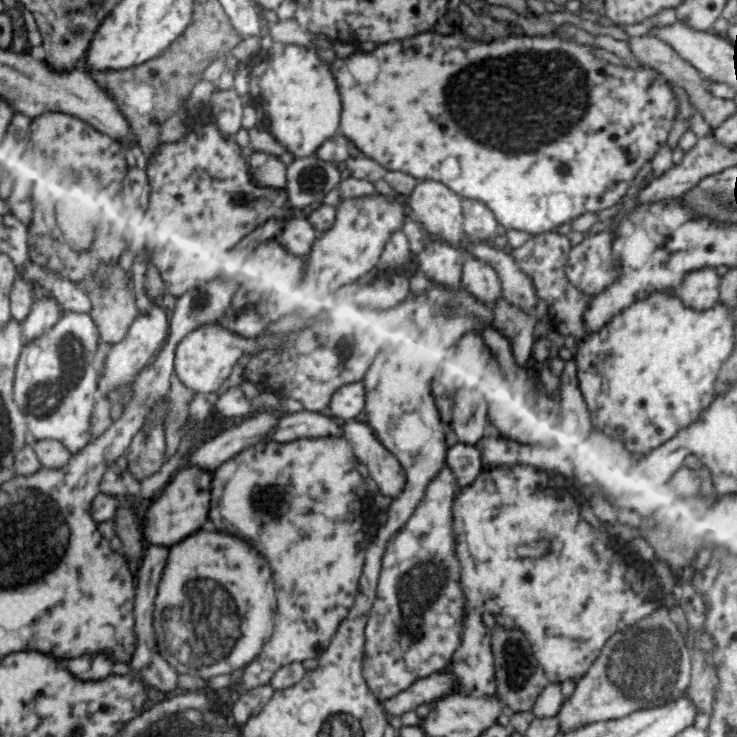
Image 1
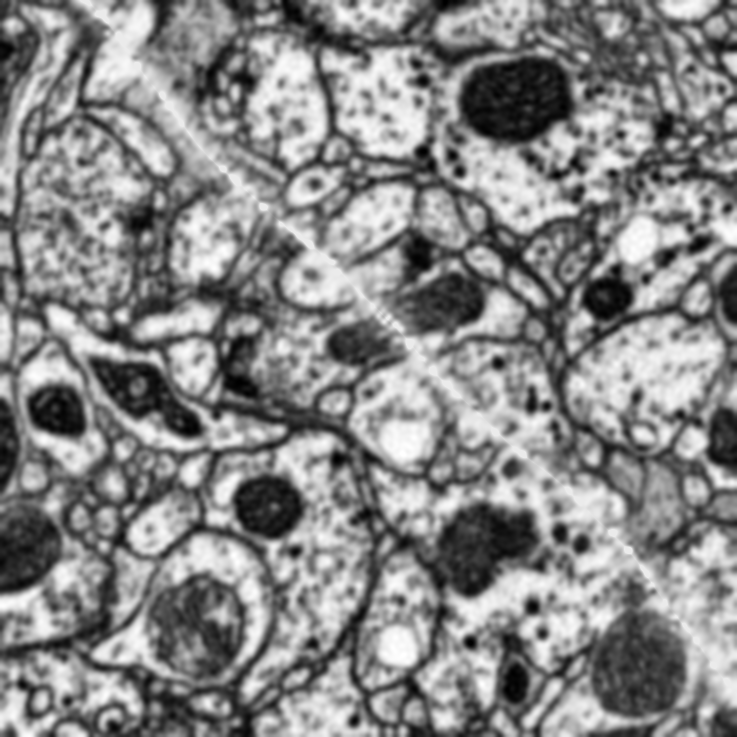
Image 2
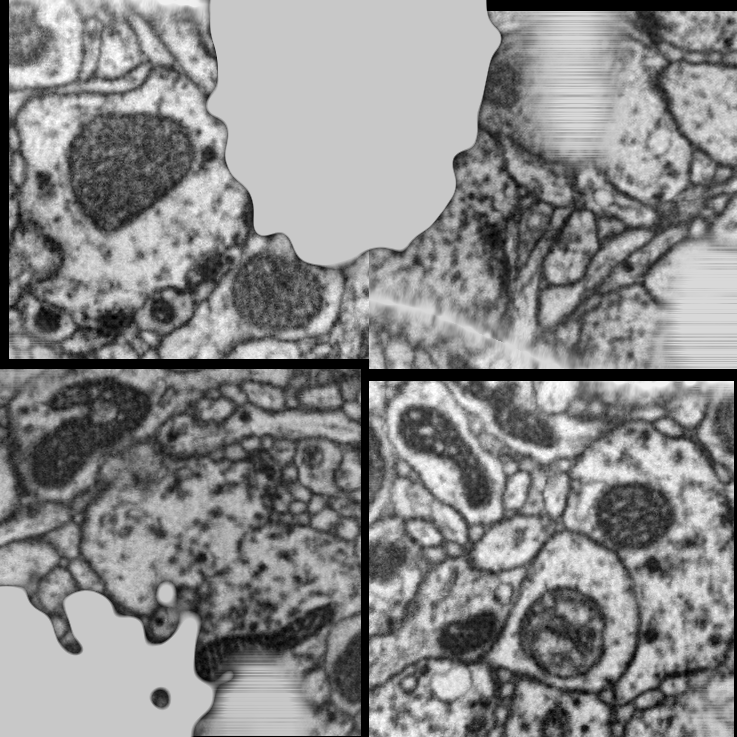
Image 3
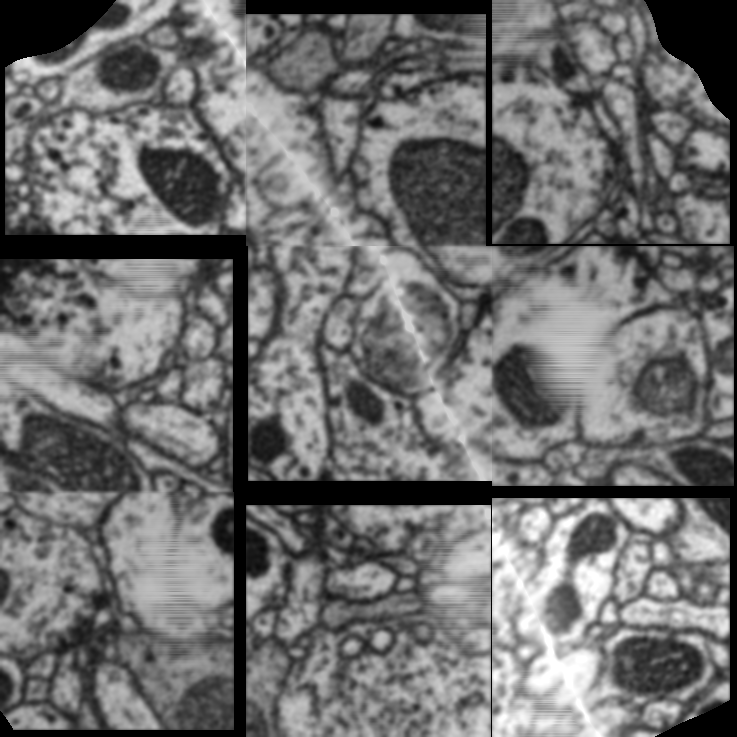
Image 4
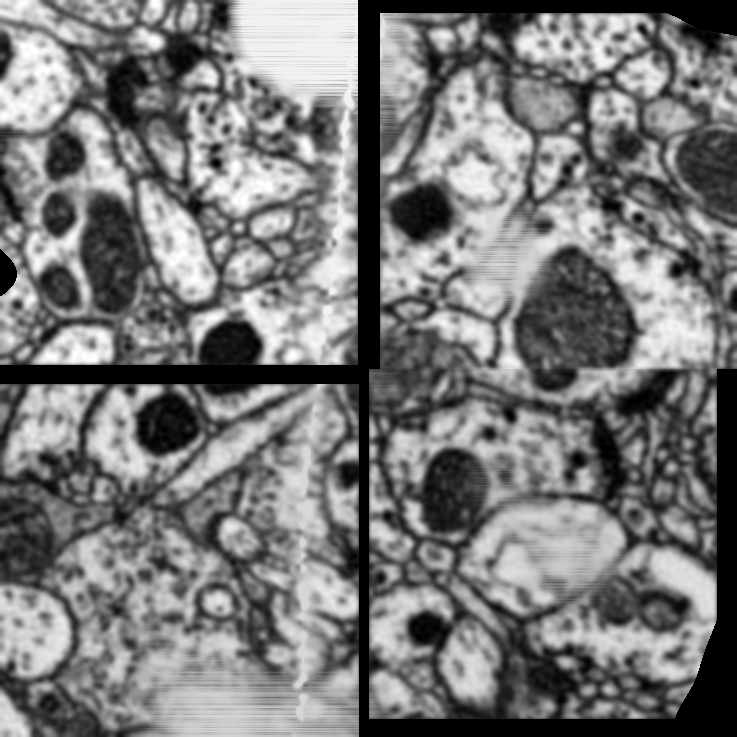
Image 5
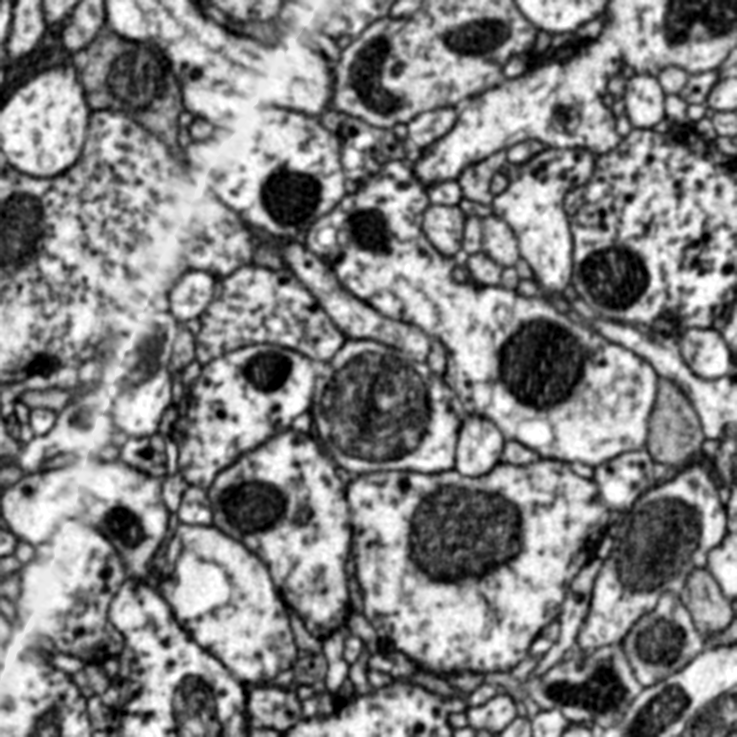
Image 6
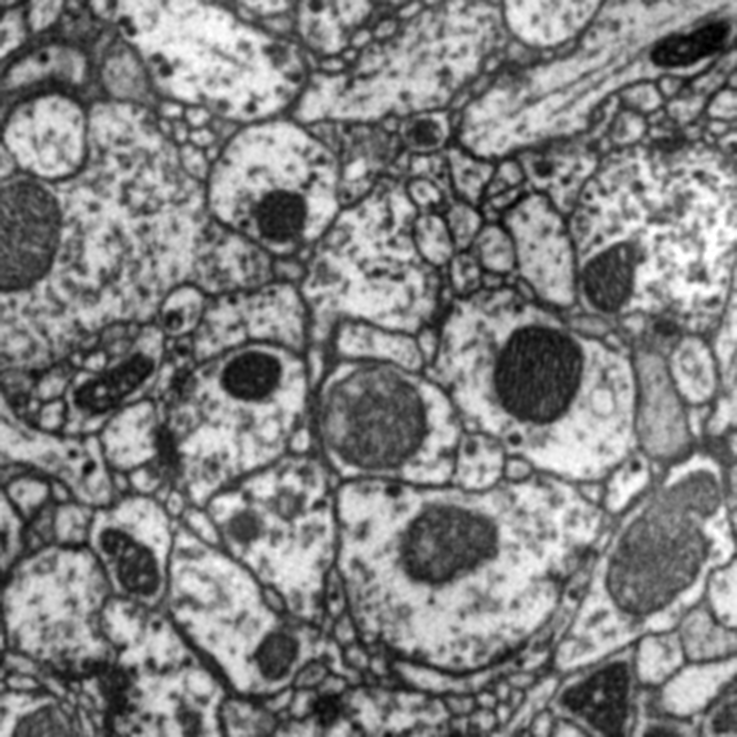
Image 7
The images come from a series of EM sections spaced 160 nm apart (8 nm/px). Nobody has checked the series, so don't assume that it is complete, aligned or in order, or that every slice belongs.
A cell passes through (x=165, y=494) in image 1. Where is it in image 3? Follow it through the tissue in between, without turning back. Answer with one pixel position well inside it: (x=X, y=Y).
(x=513, y=543)

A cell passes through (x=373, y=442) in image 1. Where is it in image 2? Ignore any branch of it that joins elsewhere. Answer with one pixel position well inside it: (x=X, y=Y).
(x=487, y=537)

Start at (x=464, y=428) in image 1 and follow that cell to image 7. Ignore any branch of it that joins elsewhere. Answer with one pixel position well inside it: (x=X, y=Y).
(x=480, y=464)

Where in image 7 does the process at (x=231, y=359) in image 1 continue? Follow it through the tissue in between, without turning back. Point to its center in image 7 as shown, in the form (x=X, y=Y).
(x=131, y=438)

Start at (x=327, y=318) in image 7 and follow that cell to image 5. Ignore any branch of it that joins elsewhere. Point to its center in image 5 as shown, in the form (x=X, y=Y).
(x=472, y=168)

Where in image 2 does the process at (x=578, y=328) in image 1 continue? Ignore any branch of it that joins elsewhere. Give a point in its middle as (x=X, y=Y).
(x=542, y=255)

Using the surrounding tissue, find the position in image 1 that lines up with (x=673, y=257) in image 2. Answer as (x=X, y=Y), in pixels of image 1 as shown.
(x=672, y=260)

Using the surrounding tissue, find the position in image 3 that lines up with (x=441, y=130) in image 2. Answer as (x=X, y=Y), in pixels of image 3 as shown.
(x=62, y=503)

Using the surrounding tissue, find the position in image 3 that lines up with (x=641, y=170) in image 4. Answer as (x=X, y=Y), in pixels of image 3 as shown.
(x=42, y=333)

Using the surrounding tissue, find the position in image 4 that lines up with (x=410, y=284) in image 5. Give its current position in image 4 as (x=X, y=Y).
(x=332, y=279)

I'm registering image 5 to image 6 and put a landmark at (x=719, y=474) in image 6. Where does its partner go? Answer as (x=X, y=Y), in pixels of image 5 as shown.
(x=578, y=67)

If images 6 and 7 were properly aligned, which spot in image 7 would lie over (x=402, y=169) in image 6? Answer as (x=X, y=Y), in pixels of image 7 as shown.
(x=398, y=178)

